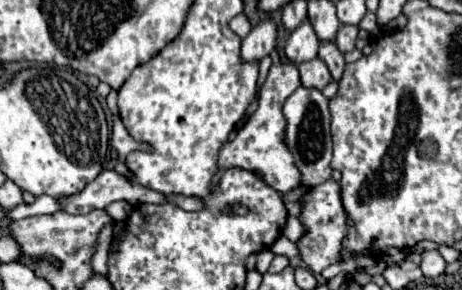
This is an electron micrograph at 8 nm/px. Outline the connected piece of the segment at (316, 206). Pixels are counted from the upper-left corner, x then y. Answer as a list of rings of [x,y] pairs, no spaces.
[[[326,180],[304,192],[300,198],[300,222],[304,226],[304,234],[298,238],[296,246],[302,262],[312,270],[312,274],[320,274],[332,262],[338,262],[342,250],[342,238],[346,236],[346,214],[340,200],[340,186],[334,180]]]

